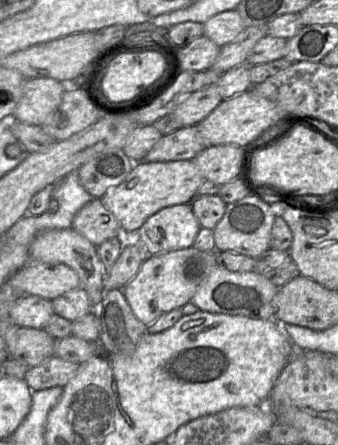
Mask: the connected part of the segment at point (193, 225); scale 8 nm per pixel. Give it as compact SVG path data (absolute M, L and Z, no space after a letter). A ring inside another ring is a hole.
M191 203L179 204L162 208L151 215L131 238L126 239L141 244L147 255L156 255L192 247L200 228L201 226L193 213Z

